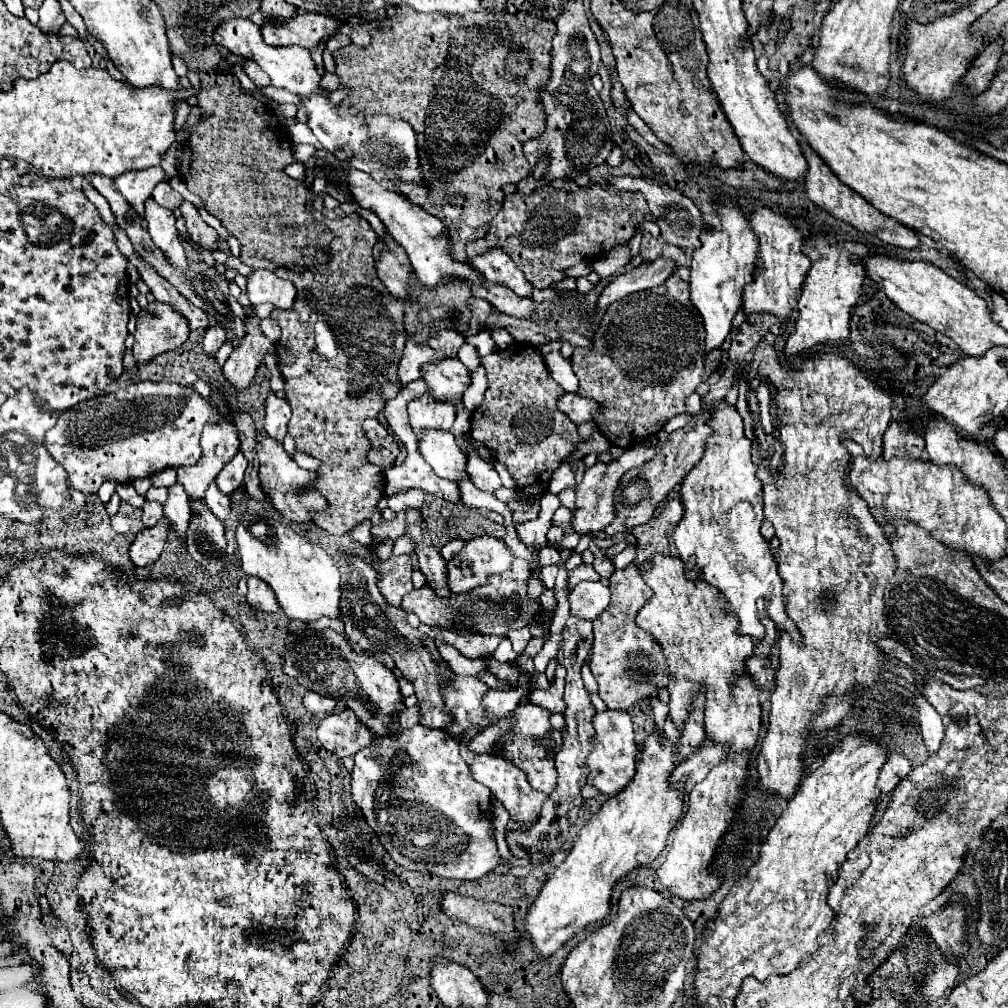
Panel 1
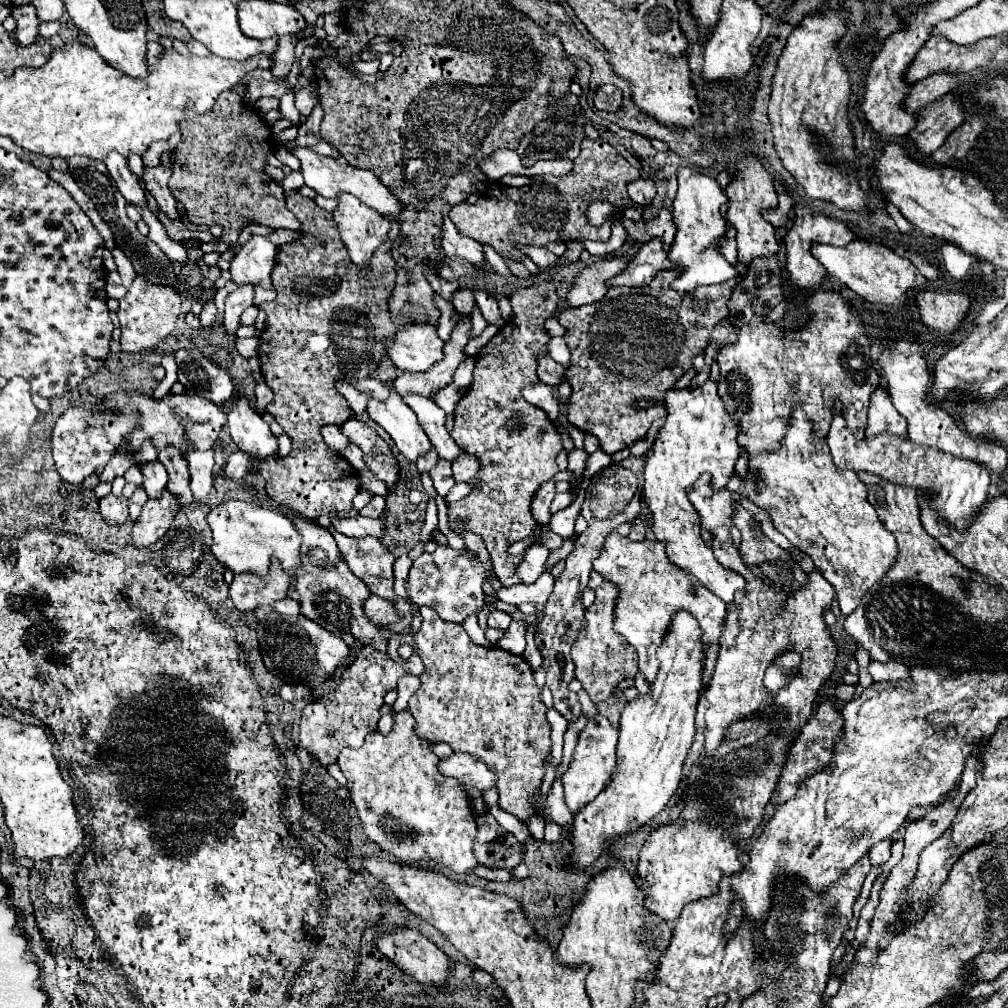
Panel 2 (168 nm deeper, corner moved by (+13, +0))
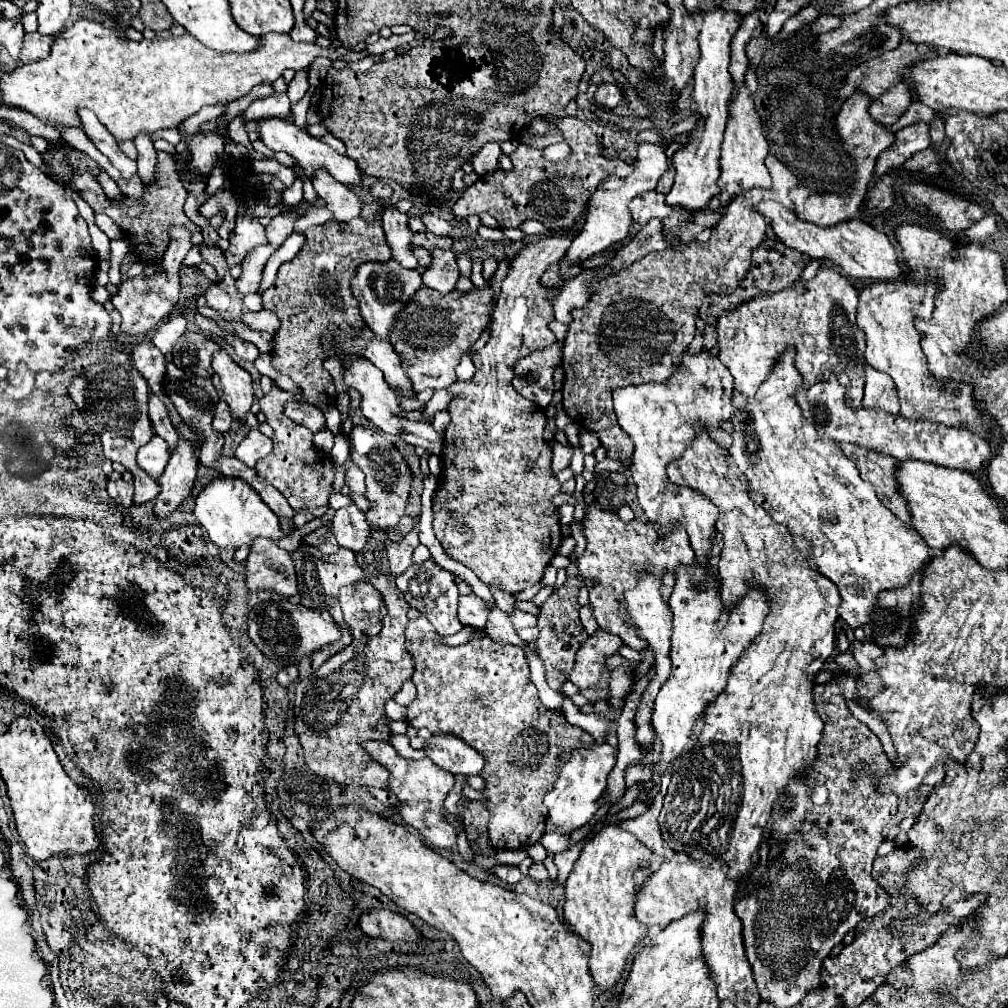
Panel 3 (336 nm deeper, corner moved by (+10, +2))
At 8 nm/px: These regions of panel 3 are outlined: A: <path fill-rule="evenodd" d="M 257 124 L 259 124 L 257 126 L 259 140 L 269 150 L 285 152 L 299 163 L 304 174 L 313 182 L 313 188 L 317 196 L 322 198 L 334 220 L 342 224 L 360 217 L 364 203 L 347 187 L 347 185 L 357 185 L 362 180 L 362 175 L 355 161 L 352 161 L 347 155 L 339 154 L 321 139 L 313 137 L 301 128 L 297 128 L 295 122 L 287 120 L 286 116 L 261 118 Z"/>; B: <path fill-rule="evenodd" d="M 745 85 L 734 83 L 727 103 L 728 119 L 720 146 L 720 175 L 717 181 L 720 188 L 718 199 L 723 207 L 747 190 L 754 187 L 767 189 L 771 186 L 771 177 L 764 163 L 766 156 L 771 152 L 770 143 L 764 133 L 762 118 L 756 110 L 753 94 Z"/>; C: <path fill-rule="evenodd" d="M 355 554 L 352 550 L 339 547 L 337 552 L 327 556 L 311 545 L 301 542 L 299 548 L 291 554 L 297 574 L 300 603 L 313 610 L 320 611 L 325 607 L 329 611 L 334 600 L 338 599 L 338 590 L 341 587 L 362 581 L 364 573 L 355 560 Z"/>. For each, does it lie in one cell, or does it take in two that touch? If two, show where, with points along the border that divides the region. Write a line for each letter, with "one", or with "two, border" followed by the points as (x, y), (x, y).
A: two, border (311, 179), (318, 168), (324, 168), (338, 181), (346, 185)
B: one
C: one

